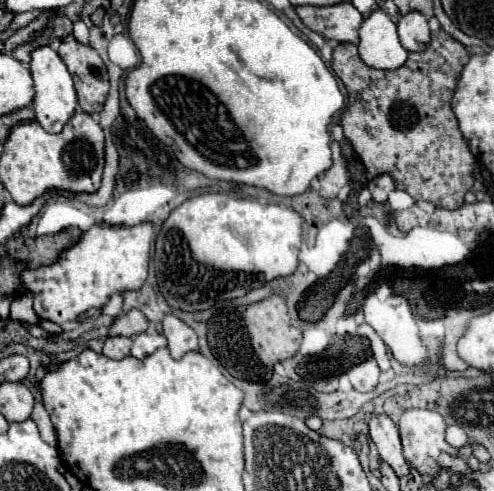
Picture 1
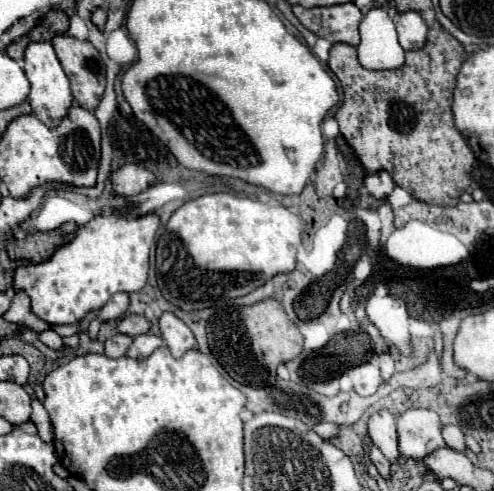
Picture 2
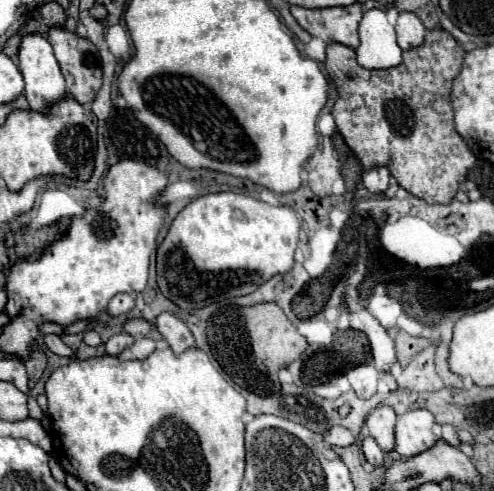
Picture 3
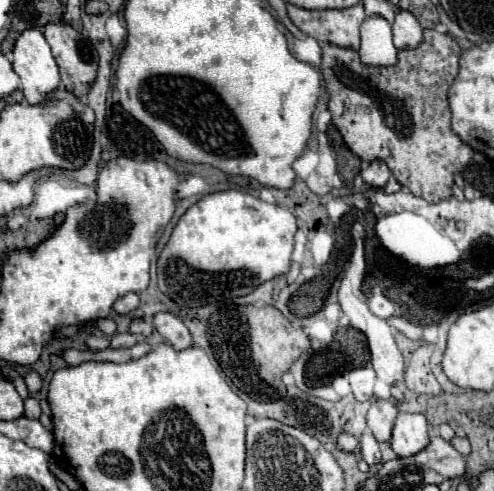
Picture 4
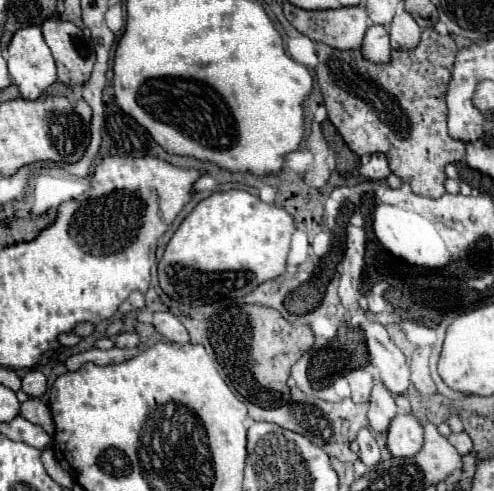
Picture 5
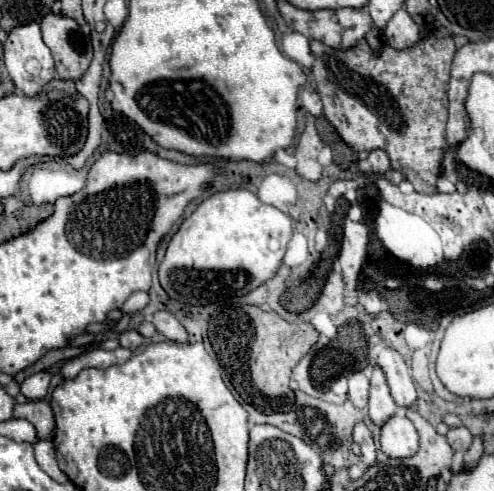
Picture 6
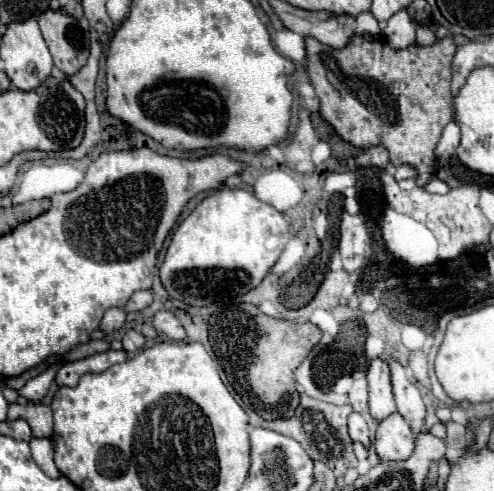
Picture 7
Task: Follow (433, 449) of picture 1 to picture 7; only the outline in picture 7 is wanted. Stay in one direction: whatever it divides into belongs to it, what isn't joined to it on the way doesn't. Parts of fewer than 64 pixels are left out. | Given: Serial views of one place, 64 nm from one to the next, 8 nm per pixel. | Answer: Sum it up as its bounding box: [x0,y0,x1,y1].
[374,412,416,460]

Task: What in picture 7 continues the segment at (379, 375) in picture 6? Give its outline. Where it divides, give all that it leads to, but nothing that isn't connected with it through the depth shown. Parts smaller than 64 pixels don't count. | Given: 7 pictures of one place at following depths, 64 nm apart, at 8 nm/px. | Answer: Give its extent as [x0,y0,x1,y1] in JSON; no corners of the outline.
[368,358,396,422]

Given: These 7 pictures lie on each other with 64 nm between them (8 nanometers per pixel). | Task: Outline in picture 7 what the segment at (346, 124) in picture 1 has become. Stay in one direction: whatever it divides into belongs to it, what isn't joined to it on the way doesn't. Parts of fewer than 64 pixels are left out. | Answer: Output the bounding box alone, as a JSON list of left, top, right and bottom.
[306,36,456,188]

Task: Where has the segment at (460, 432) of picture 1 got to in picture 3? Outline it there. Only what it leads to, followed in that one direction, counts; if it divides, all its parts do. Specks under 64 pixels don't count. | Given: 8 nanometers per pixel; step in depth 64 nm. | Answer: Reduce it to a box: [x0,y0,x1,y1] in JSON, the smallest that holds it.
[440,424,462,448]

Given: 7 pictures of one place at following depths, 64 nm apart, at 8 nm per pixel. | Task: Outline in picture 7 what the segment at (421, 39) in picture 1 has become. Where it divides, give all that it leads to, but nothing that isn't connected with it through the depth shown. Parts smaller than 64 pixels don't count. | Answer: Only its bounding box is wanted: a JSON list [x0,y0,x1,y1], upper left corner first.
[382,10,416,50]

